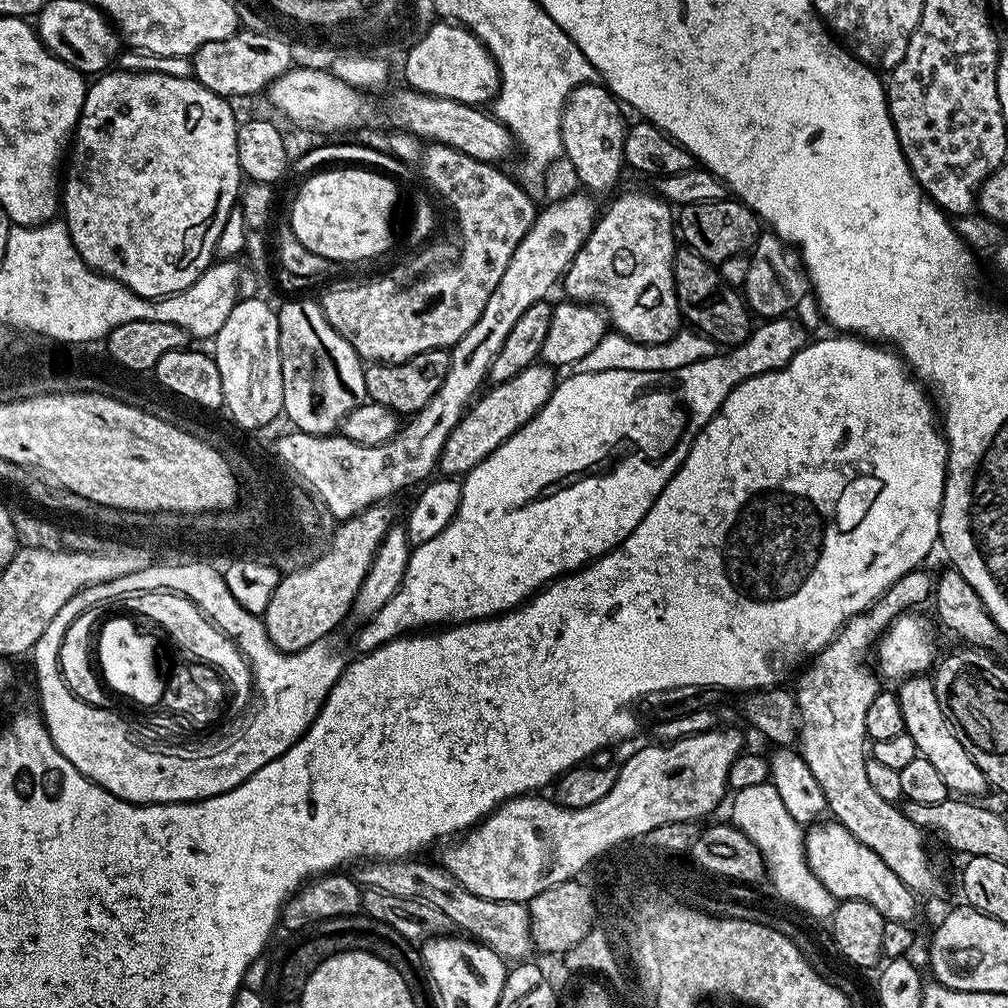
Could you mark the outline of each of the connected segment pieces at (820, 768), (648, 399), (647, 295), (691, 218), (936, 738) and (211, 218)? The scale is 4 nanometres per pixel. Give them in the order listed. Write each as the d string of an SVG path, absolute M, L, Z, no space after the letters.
M924 571L908 572L902 578L898 578L898 582L894 582L894 586L890 586L890 590L883 592L867 612L850 618L837 636L823 650L807 661L806 667L795 677L797 680L796 688L794 687L796 704L800 707L801 725L798 729L798 751L803 756L806 766L810 766L810 774L814 774L814 778L818 778L818 786L822 786L822 790L826 794L828 812L836 815L833 816L835 823L846 826L846 830L850 830L850 834L854 834L854 838L858 838L858 842L862 842L864 846L870 846L870 850L874 850L874 854L878 854L878 858L882 858L882 862L886 862L886 866L890 866L890 870L894 870L894 874L898 874L898 878L902 878L905 886L911 888L916 894L932 892L936 888L936 872L932 869L931 862L928 861L928 848L924 845L925 833L917 824L910 822L910 818L906 818L903 811L893 801L880 797L874 791L874 786L870 786L870 778L866 778L866 766L868 765L866 710L869 708L870 702L874 702L874 698L882 690L881 681L878 679L873 665L871 663L868 665L867 660L870 660L870 653L875 649L880 637L887 632L888 627L899 616L911 613L915 609L912 608L915 604L924 604L927 600L929 603L934 592L934 576L933 573Z
M785 314L783 316L773 316L765 319L763 322L757 323L753 327L752 333L738 345L729 347L727 350L721 351L715 356L706 357L704 360L696 361L692 365L682 366L681 369L666 370L665 372L651 372L650 370L602 370L601 373L576 373L572 372L568 374L568 377L561 379L556 385L556 389L550 394L550 398L546 402L546 406L542 406L542 410L538 410L538 414L534 418L530 418L530 422L526 422L526 426L522 426L513 436L506 442L502 442L502 446L498 446L498 450L494 450L483 460L478 462L478 466L471 468L467 474L463 477L460 489L462 490L462 498L460 499L460 505L456 511L456 516L446 525L442 530L442 534L438 534L434 538L430 538L430 542L425 544L415 545L411 549L408 557L408 565L404 571L404 580L400 583L400 588L394 595L388 599L386 606L382 606L382 610L375 612L370 619L367 621L368 624L360 633L356 636L356 644L360 647L360 650L364 652L372 652L375 648L380 648L384 644L388 644L391 640L396 640L398 637L405 634L415 633L417 630L428 630L433 626L444 626L449 622L467 622L470 620L482 620L489 616L498 616L506 612L511 612L513 608L519 608L529 596L535 596L541 588L552 583L553 580L557 580L560 576L567 576L570 572L577 572L580 568L584 567L585 564L590 564L592 561L599 558L599 556L605 556L608 552L613 552L615 548L618 548L623 540L632 533L633 530L638 526L638 522L642 522L642 518L646 518L646 514L650 510L650 506L654 506L654 502L658 498L658 494L662 494L662 490L670 482L670 478L675 474L678 469L682 466L682 462L686 458L686 454L690 450L690 446L694 442L694 438L698 435L701 430L706 426L706 422L710 422L710 418L714 418L714 414L722 406L722 402L729 396L735 388L740 385L746 378L751 376L757 376L758 374L766 374L767 372L778 372L781 368L790 362L790 358L794 358L794 354L798 354L798 350L802 350L804 345L809 343L810 332L809 329L804 328L800 324L800 321L793 318L791 315Z
M624 192L608 209L603 209L602 215L592 226L592 232L584 239L584 245L578 250L568 268L564 271L562 277L563 295L569 300L574 300L578 304L590 304L606 313L606 319L617 333L624 335L628 339L632 339L636 343L656 344L664 343L682 328L682 313L678 306L678 294L676 293L676 283L674 282L674 274L672 266L676 263L676 254L678 251L678 236L674 231L674 208L669 204L663 196L652 192Z
M735 198L685 204L678 212L678 236L691 251L719 266L726 258L745 255L760 237L762 221Z
M924 674L910 676L899 685L898 695L905 732L910 734L910 738L914 738L917 753L924 756L926 762L931 762L938 774L942 774L942 782L946 782L949 793L960 798L980 798L984 791L989 791L988 777L982 774L982 770L978 770L966 746L962 746L962 742L956 737L956 731L948 723L938 702L935 683Z
M113 70L105 71L103 74L97 75L96 80L87 85L84 94L84 105L80 111L80 121L76 123L76 130L74 133L74 143L70 148L70 160L72 156L72 165L68 168L68 180L63 181L62 184L62 219L68 225L68 233L74 242L74 246L78 250L78 254L90 265L96 272L101 272L104 276L108 276L111 280L117 280L119 284L125 284L130 290L134 290L134 294L145 296L151 300L158 300L162 296L170 296L173 292L181 292L186 290L186 286L190 286L194 281L200 277L208 269L209 264L213 263L216 256L216 243L222 234L222 226L226 226L226 218L230 214L232 208L237 207L240 189L242 187L242 173L240 170L240 163L238 162L238 134L236 129L238 127L238 119L232 113L232 108L225 97L214 94L210 90L206 90L201 86L191 75L186 76L171 76L165 72L137 72L135 70Z

